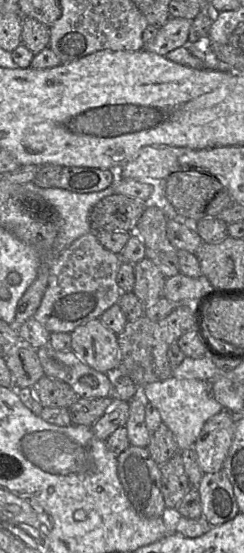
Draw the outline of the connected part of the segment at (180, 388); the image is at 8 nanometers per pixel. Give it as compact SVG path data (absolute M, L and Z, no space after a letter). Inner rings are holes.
M172 375L163 381L152 382L142 387L141 395L160 412L162 422L175 437L179 453L194 448L206 421L223 410L211 393L210 383L199 379L176 378Z

